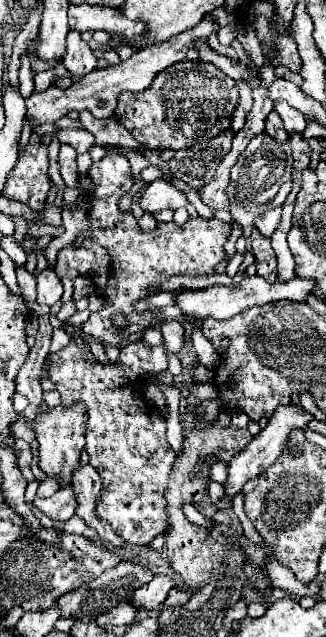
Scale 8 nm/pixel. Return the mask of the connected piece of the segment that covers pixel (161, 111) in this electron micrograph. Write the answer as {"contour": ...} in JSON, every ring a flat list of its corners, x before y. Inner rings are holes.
{"contour":[[184,59,158,73,148,89,126,93,124,97,124,101,118,101,114,117,134,135,134,139,148,149,178,151,208,141,230,127,232,111,238,103,238,89,236,81,212,63]]}

